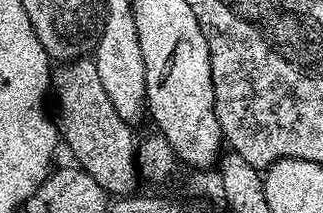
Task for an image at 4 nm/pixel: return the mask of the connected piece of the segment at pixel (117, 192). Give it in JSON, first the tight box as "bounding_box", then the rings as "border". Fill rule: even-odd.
{"bounding_box":[51,58,138,197],"border":[[[91,58],[73,59],[55,68],[51,86],[56,91],[58,117],[56,124],[59,136],[68,146],[75,162],[98,185],[102,185],[116,197],[135,192],[138,176],[138,143],[132,140],[133,128],[114,109],[106,88],[98,78],[98,69]]]}

